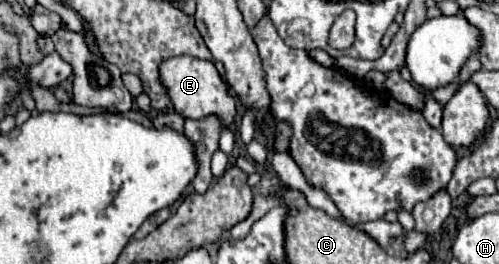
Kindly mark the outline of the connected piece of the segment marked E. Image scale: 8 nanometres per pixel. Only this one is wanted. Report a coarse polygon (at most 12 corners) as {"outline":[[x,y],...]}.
{"outline":[[178,55],[160,63],[176,113],[218,115],[236,101],[212,61]]}

